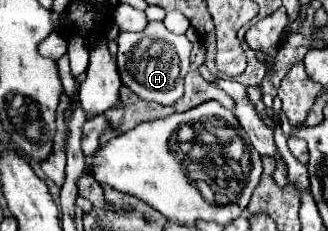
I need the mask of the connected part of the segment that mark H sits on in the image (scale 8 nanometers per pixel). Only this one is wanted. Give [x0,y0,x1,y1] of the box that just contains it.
[117,22,191,104]

